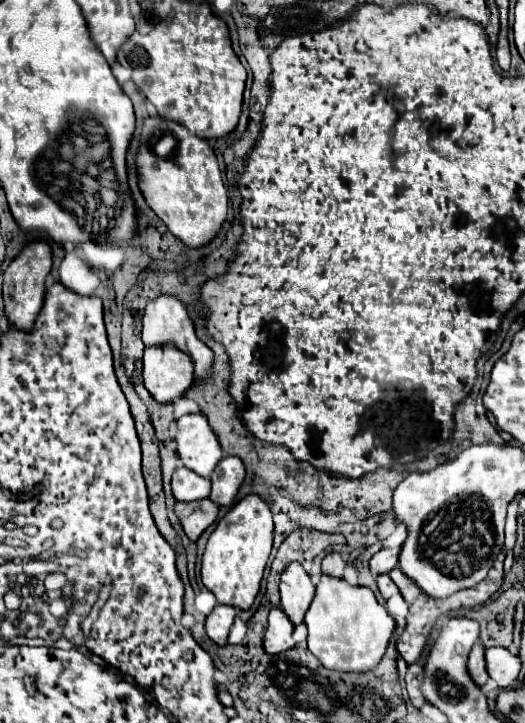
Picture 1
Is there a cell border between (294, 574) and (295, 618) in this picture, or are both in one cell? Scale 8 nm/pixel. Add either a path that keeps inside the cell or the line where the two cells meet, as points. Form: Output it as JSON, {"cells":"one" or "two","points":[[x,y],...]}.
{"cells":"one","points":[[296,596]]}

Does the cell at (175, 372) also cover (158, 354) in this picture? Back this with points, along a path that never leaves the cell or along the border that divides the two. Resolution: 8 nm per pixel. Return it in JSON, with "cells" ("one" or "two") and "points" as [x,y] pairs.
{"cells":"one","points":[[160,367]]}

